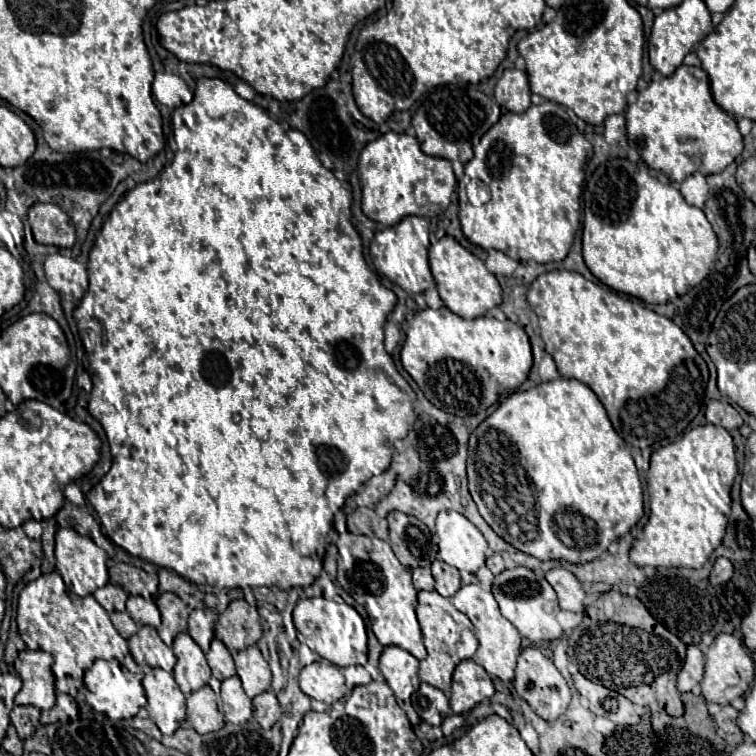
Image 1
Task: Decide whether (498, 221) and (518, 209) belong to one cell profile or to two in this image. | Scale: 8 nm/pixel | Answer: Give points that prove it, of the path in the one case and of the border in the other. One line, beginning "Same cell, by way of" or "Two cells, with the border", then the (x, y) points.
Same cell, by way of (504, 210)

